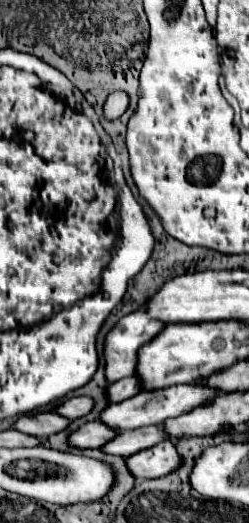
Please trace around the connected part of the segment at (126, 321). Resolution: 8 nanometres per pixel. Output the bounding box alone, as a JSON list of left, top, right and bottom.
[105,309,165,383]

